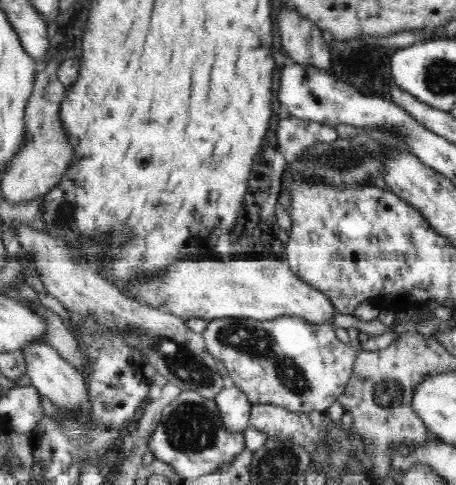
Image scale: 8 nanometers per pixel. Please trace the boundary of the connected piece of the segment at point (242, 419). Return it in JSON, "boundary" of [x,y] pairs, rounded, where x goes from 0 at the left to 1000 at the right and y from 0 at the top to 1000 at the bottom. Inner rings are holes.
{"boundary":[[[502,790],[482,804],[469,825],[487,856],[491,878],[500,878],[502,887],[511,893],[533,893],[546,880],[553,831],[522,796]]]}

